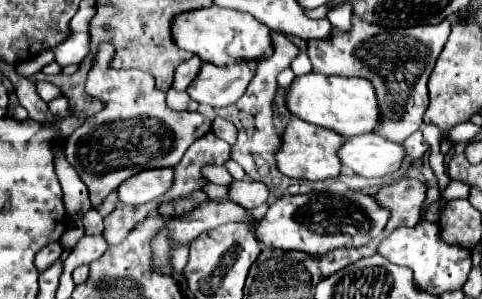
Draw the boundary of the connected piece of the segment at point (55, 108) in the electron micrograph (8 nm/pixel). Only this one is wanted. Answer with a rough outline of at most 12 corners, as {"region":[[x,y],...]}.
{"region":[[64,96],[48,102],[52,114],[58,118],[70,116]]}

